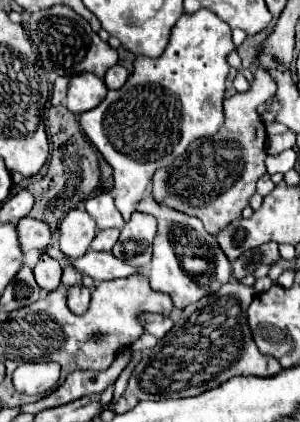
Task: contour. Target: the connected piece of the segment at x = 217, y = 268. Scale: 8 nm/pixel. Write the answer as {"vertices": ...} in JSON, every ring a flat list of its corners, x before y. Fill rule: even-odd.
{"vertices":[[151,195,143,197,137,203,137,211,151,213,159,221,159,229,157,229,157,235,155,235,155,241,153,241,153,261,151,261,147,277,149,277,149,285,151,285,153,291,167,293,173,299,175,309,183,309,189,303,197,303,201,297,219,291,219,287,225,285,231,279,231,263,229,263,229,259,223,255,223,251,219,251,219,245,215,243,215,237,209,235,203,229,203,223,199,223,199,219,189,217,189,215,179,215,179,213,171,211,169,207,163,207,163,205,155,203,155,199,151,199],[183,253,207,257,209,261,213,261,211,273,203,273,203,275,209,275,209,277,193,279,181,265]]}

